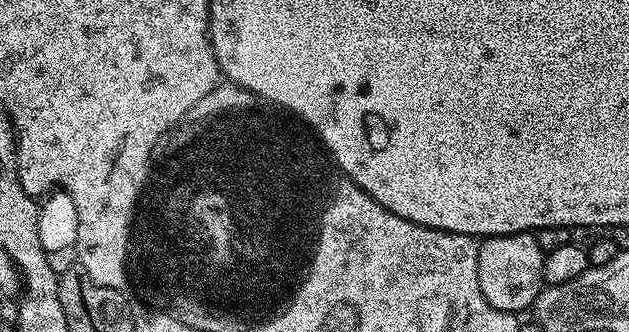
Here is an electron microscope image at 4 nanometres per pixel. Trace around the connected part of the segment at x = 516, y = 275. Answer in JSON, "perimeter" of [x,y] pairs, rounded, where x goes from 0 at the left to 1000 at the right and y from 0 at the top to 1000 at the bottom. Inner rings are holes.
{"perimeter":[[[846,702],[795,705],[785,717],[769,720],[760,738],[762,759],[762,867],[789,934],[801,934],[806,946],[822,946],[828,934],[839,937],[847,907],[859,892],[866,846],[863,843],[863,795],[866,762],[857,747],[852,714]]]}

